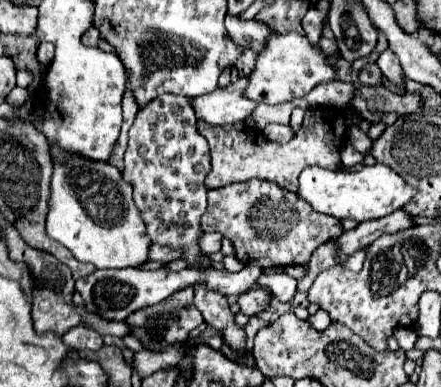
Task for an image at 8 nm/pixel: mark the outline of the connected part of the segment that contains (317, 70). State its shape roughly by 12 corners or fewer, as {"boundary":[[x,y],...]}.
{"boundary":[[272,34],[244,96],[280,104],[334,80],[306,36]]}

